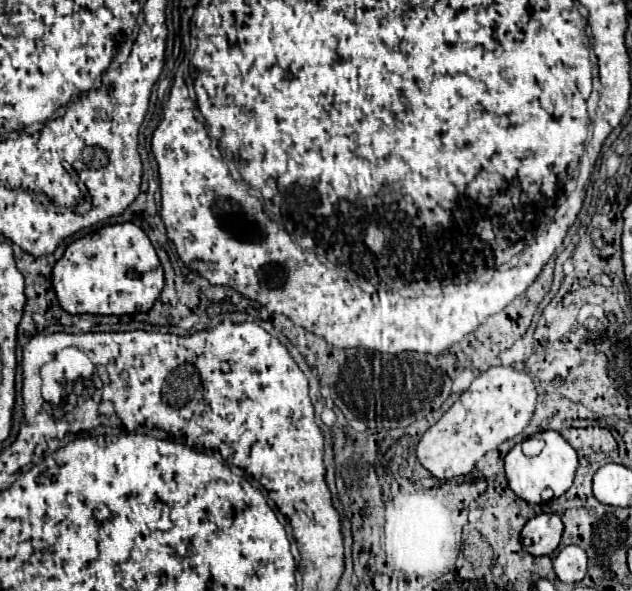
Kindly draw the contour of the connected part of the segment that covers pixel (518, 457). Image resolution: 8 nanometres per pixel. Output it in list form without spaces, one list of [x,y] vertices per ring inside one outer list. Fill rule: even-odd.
[[[542,431],[536,433],[538,439],[542,439],[546,443],[546,447],[542,449],[540,455],[536,457],[528,457],[522,453],[520,445],[514,445],[510,449],[510,453],[504,457],[504,471],[506,471],[506,479],[508,479],[508,487],[526,503],[540,503],[540,493],[550,487],[554,491],[556,497],[562,497],[574,481],[574,473],[578,467],[578,455],[574,451],[574,447],[556,431]]]

